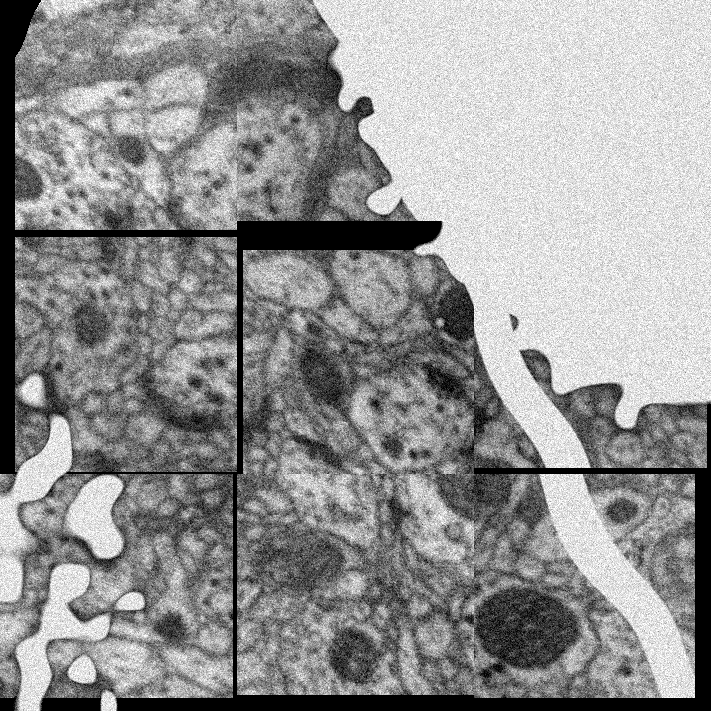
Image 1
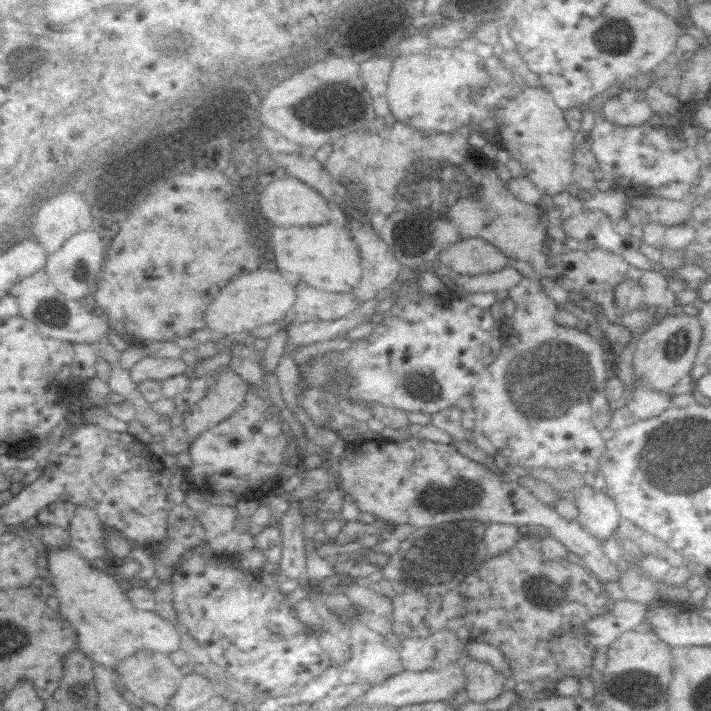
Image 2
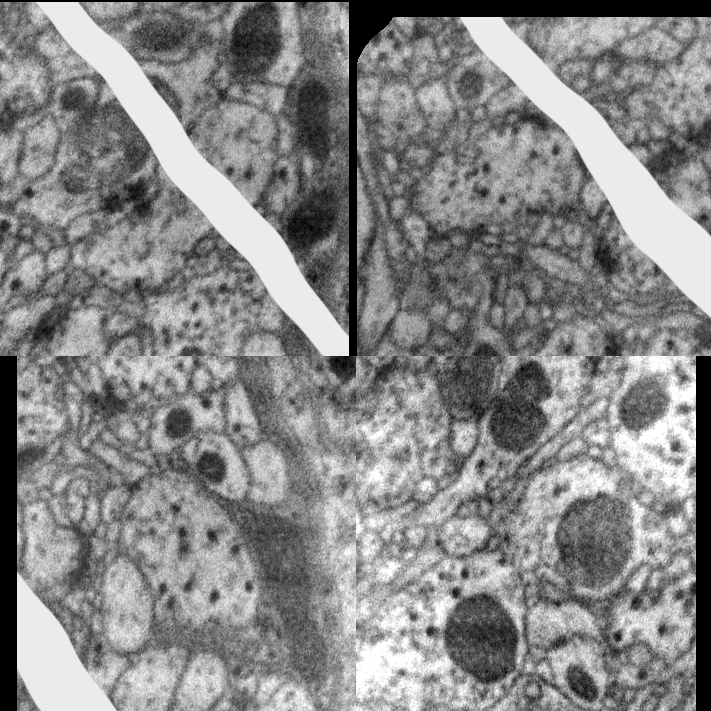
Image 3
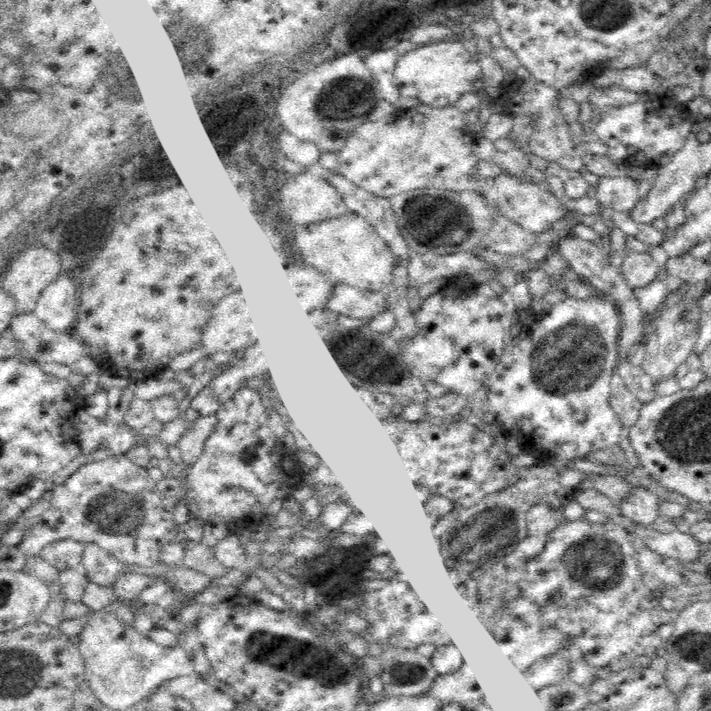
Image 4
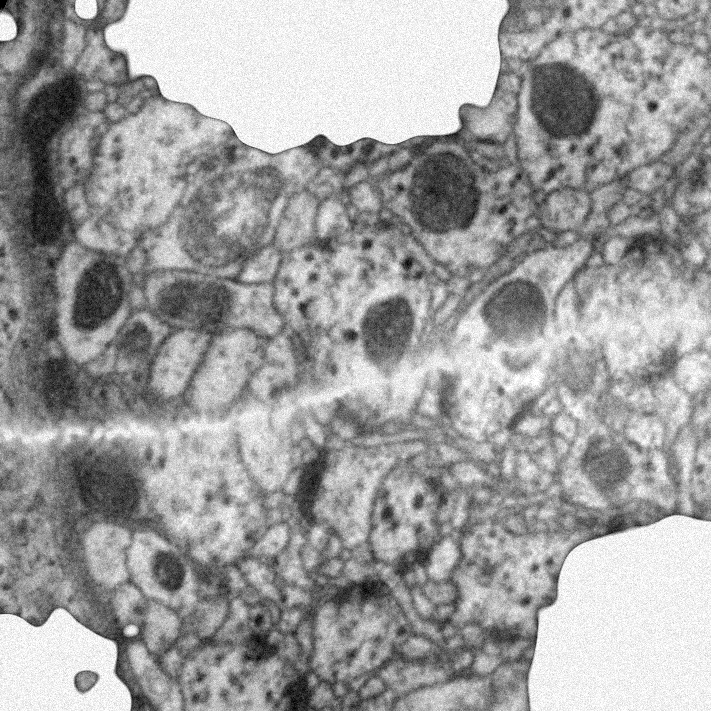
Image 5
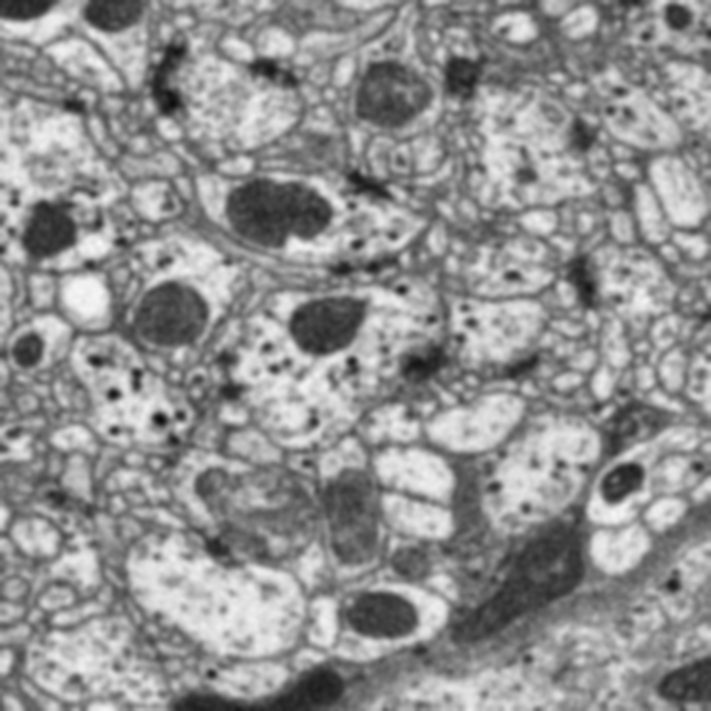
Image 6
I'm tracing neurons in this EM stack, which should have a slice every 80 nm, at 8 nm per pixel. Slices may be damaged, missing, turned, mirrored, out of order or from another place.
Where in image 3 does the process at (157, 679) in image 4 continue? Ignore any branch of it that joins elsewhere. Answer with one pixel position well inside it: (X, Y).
(595, 26)

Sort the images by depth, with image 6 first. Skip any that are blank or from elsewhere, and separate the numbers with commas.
6, 5, 3, 2, 1, 4

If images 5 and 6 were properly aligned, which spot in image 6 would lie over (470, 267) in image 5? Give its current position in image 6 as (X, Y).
(232, 266)

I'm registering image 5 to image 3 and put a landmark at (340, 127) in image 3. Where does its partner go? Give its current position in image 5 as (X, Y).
(24, 195)

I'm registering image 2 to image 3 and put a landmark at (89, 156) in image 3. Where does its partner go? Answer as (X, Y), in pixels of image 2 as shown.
(456, 205)

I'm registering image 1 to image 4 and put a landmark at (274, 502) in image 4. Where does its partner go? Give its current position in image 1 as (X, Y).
(231, 425)

